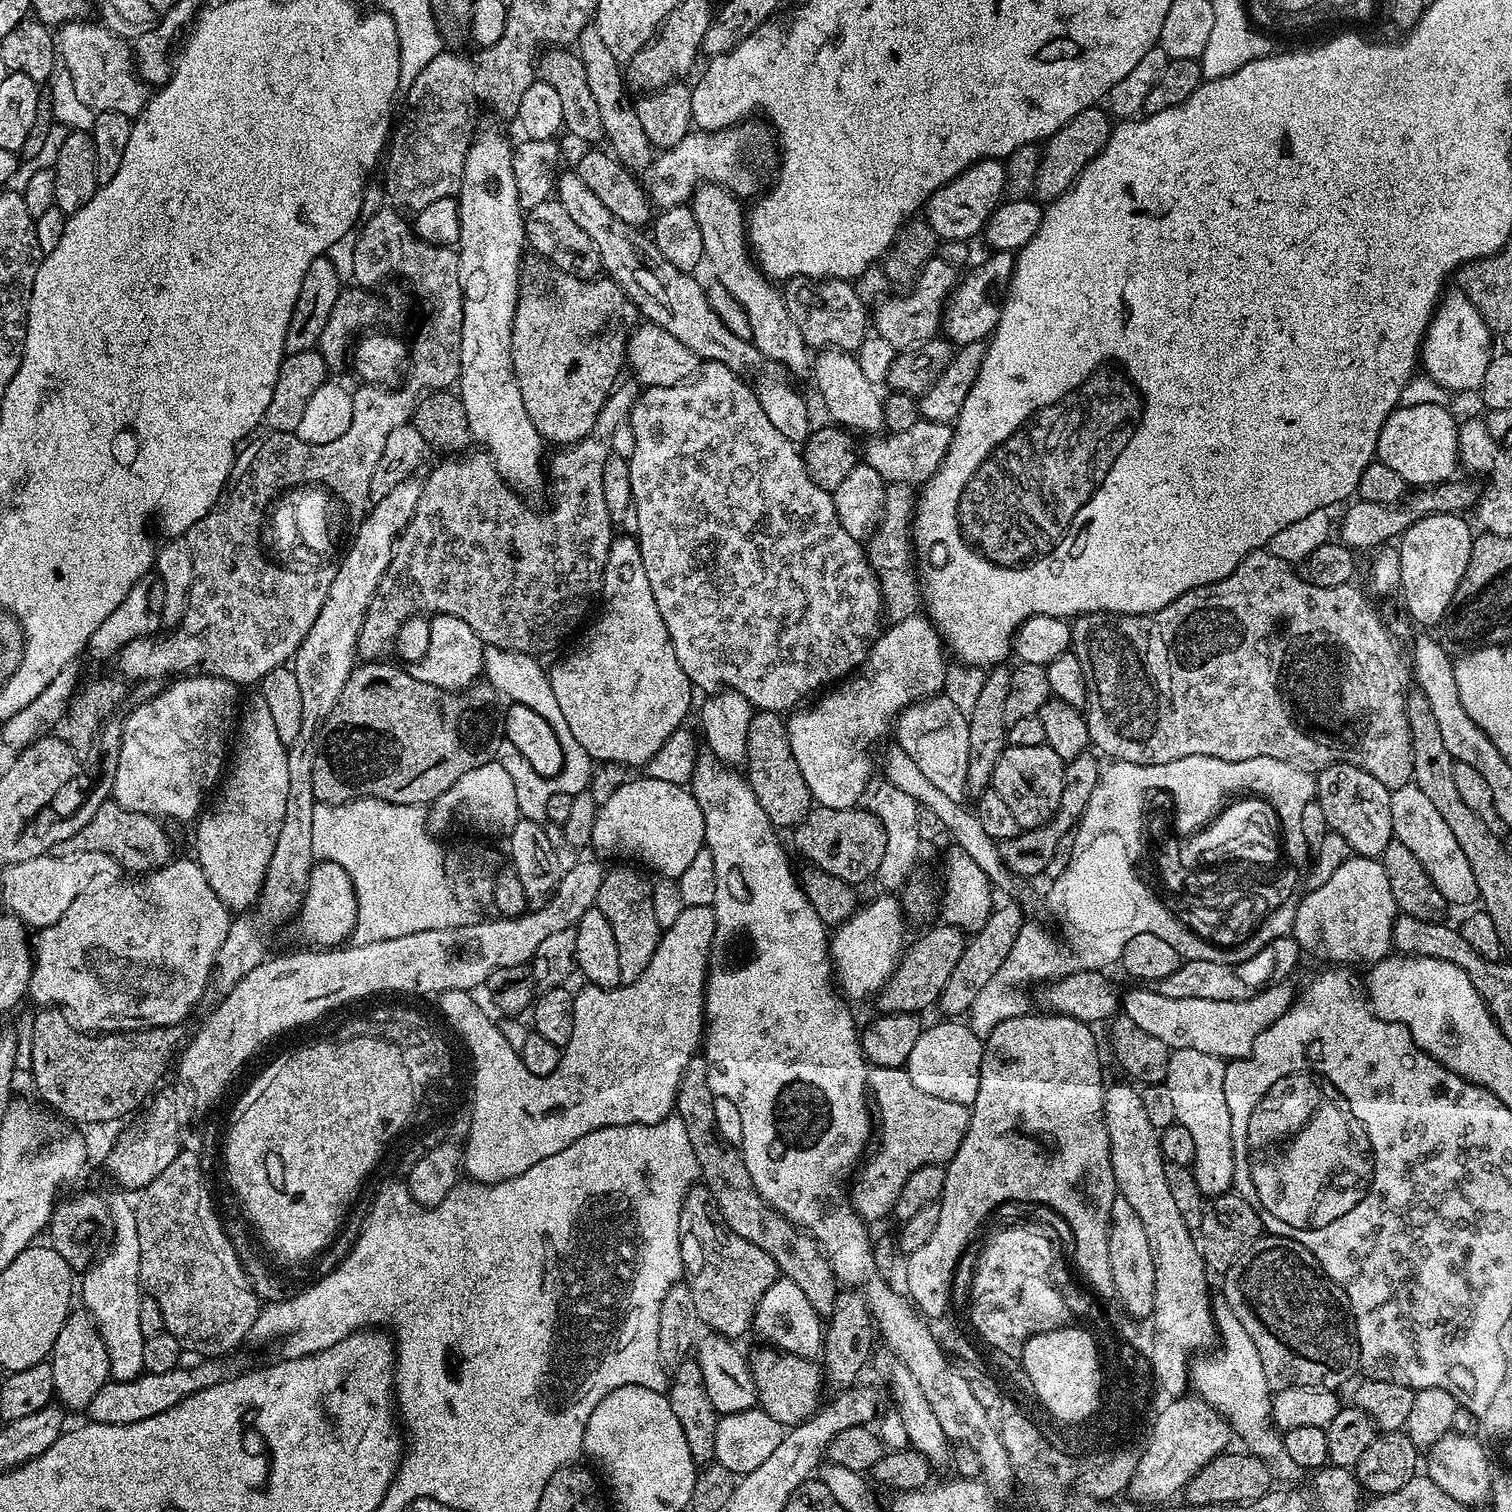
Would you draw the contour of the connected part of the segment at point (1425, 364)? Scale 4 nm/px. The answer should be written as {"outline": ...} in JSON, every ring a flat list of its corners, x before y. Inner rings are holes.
{"outline":[[1445,291,1432,313,1432,321,1424,330,1418,353,1422,372,1424,368,1436,388,1445,388,1452,394,1483,389,1486,370,1494,355,1491,331,1489,321,1467,291]]}

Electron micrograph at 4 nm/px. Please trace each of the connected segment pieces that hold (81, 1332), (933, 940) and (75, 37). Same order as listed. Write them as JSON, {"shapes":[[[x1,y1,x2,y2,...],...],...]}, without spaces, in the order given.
{"shapes":[[[84,1314,69,1315,53,1344,50,1363,56,1387,55,1399,61,1400,68,1408,87,1409,90,1398,94,1398,94,1394,98,1394,98,1390,110,1378,104,1344,99,1340,91,1319]],[[940,922,937,925,937,928,930,929,925,936,918,937,913,944,911,941,903,949,890,978,875,993,874,1001,876,1000,877,1009,875,1011,877,1013,921,1014,920,1012,926,1011,931,1004,933,1007,939,1001,942,990,946,986,951,972,954,971,954,966,958,966,958,958,962,958,966,936,953,924]],[[83,19,69,20,54,32,56,51,63,68,70,70,78,98,95,113,118,111,129,118,139,116,150,92,134,71,129,45,107,27,84,23]]]}

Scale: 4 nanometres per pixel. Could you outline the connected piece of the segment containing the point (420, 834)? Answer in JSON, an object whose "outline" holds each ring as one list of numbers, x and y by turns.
{"outline":[[357,798,347,800,345,804,316,804,312,810,312,854,313,857,335,866,343,872,350,881,350,888,356,891,356,904,354,900,354,912,356,908,356,932,359,943,369,944,371,940,389,940,390,938,402,938,406,934,418,934,426,930,442,930,449,927,448,907,452,904,453,889,448,882,448,875,444,873,444,852,442,848,432,841,428,828,424,825,423,807,414,804,389,804,385,800,370,800]]}

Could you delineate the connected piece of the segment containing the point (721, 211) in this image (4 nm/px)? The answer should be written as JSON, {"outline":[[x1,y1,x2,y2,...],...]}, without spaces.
{"outline":[[700,183,692,192,690,207,694,214,694,222,700,231,700,251,702,253,703,263,712,267,712,272,716,275,716,280,722,287,728,291,728,296,733,301,740,297,740,288,742,288,742,272,746,272,746,261,750,258,749,246,747,244,746,212,742,207,741,201,731,192,721,185,714,183]]}

